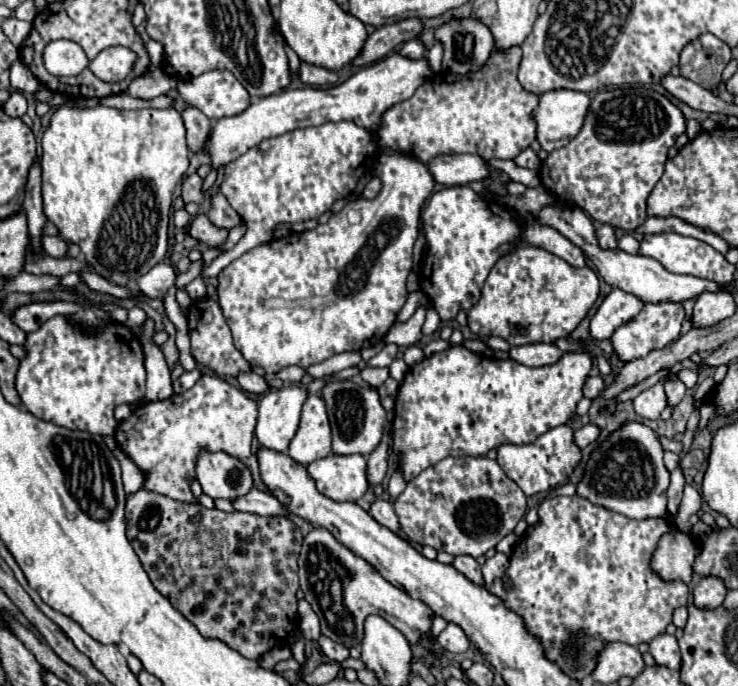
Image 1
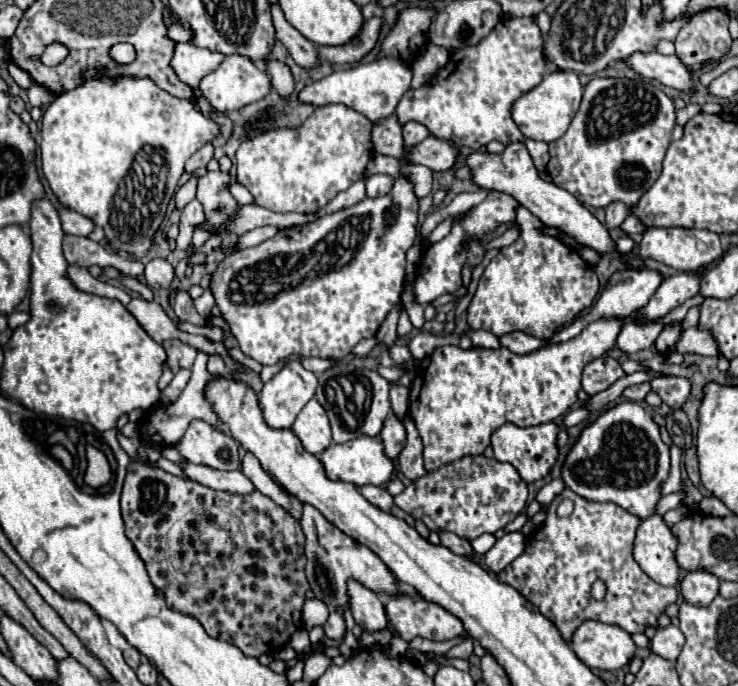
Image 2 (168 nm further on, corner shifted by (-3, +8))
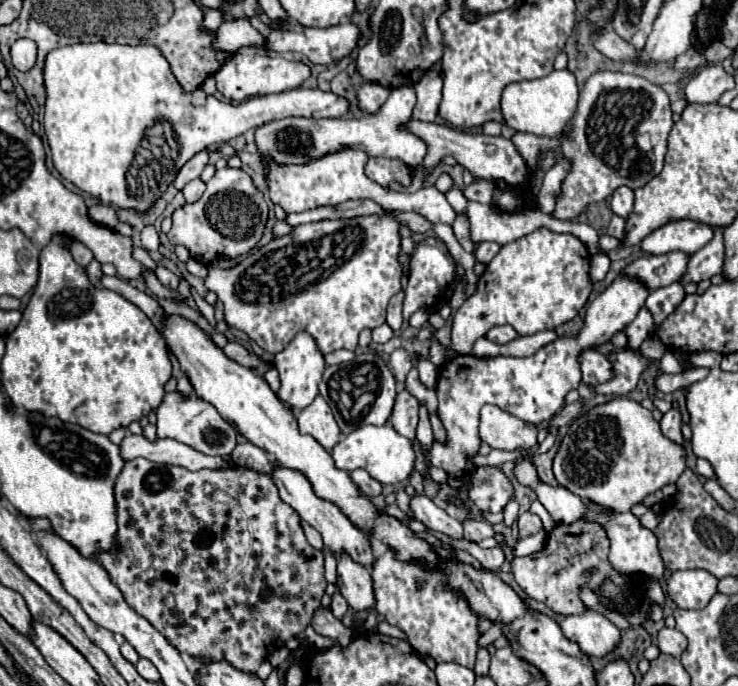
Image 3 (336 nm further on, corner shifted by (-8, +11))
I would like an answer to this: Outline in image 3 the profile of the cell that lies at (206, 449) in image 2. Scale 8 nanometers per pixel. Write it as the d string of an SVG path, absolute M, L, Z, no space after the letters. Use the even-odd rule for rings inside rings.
M177 389L167 393L163 405L157 409L157 437L161 439L169 437L193 447L199 453L219 455L219 457L229 457L237 445L235 427L227 423L211 403L199 397L183 397Z

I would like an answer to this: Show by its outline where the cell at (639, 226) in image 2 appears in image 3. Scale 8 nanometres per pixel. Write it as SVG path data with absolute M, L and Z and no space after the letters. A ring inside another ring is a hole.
M613 215L611 223L609 223L609 227L607 227L607 235L621 239L623 233L625 233L625 219L619 217L619 215Z

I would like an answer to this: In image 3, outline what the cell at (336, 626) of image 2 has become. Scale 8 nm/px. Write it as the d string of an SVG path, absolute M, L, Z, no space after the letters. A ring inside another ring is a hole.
M337 591L333 597L331 597L331 609L333 609L333 613L335 613L335 617L343 617L345 615L345 611L347 611L347 601L343 599L343 595Z

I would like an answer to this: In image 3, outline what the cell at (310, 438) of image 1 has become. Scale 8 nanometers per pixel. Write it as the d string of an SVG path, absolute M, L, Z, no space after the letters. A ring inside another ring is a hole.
M319 395L311 405L299 411L297 421L299 421L299 431L315 437L327 451L331 451L343 437L337 421L333 419L331 407Z

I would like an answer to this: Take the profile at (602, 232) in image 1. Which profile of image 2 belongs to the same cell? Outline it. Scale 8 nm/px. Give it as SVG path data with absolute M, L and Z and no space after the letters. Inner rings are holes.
M610 204L606 208L606 228L608 230L618 228L626 216L628 216L628 208L624 204Z

